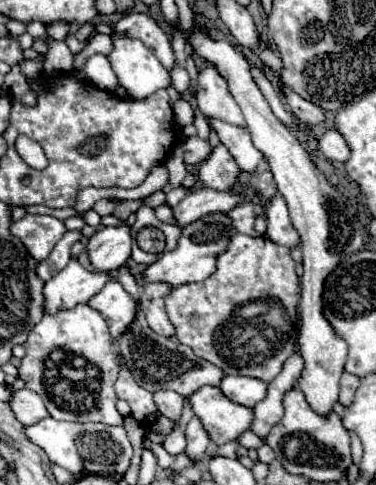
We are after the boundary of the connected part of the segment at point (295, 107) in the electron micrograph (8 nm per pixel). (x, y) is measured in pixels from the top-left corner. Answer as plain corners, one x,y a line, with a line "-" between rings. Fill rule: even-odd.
285,92
285,100
289,104
289,110
295,114
295,118
303,126
315,126
315,124
325,120
325,114
319,106
303,100
301,96
295,96
295,92

